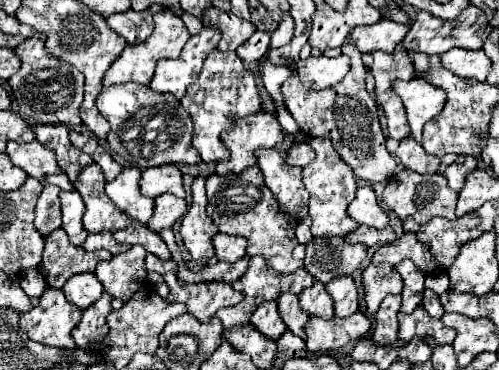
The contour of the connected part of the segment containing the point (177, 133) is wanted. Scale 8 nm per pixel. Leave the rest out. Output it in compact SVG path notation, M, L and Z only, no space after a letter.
M135 82L103 88L97 96L99 112L109 120L111 132L107 144L129 166L139 170L161 164L199 164L201 156L191 144L193 124L189 112L171 94L159 94L149 86Z

